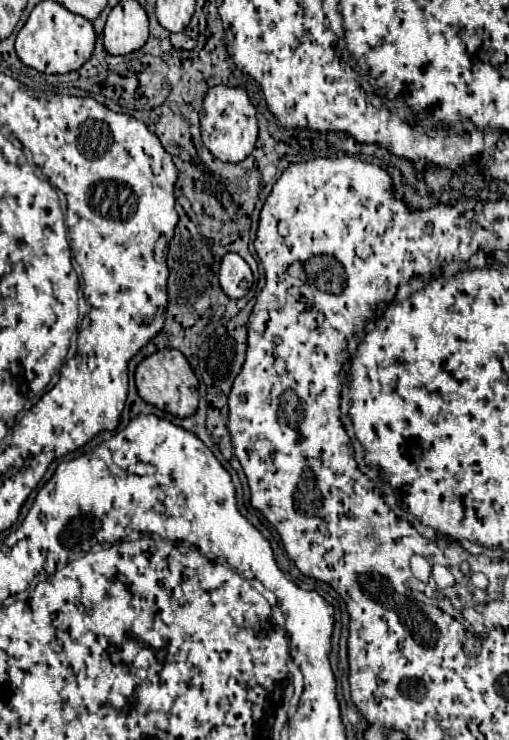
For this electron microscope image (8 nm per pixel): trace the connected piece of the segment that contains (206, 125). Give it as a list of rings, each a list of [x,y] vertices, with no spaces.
[[[226,85],[210,87],[204,97],[204,109],[199,122],[204,145],[220,161],[232,161],[232,163],[244,161],[256,145],[258,137],[256,107],[250,103],[248,91],[244,87],[226,87]]]

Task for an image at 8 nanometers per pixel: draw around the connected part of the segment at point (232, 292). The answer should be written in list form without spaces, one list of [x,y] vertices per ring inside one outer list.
[[[226,253],[222,257],[222,263],[220,263],[220,285],[222,285],[222,291],[232,297],[232,299],[240,299],[248,293],[250,289],[250,283],[252,283],[252,271],[248,267],[248,263],[236,255],[236,253]]]

